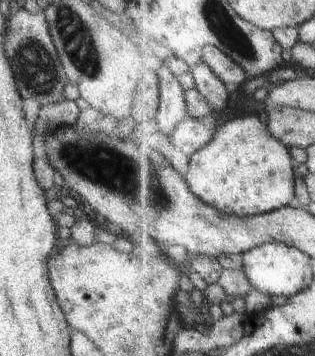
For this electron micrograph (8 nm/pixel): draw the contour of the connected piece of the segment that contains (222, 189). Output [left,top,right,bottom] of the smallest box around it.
[187,114,297,216]

